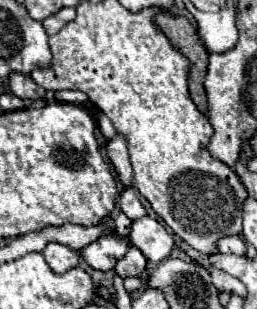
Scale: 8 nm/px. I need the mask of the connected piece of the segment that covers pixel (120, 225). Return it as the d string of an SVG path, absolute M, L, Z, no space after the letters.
M119 212L119 216L115 218L115 232L119 234L119 236L129 236L129 232L131 232L131 220L123 214L123 212Z

